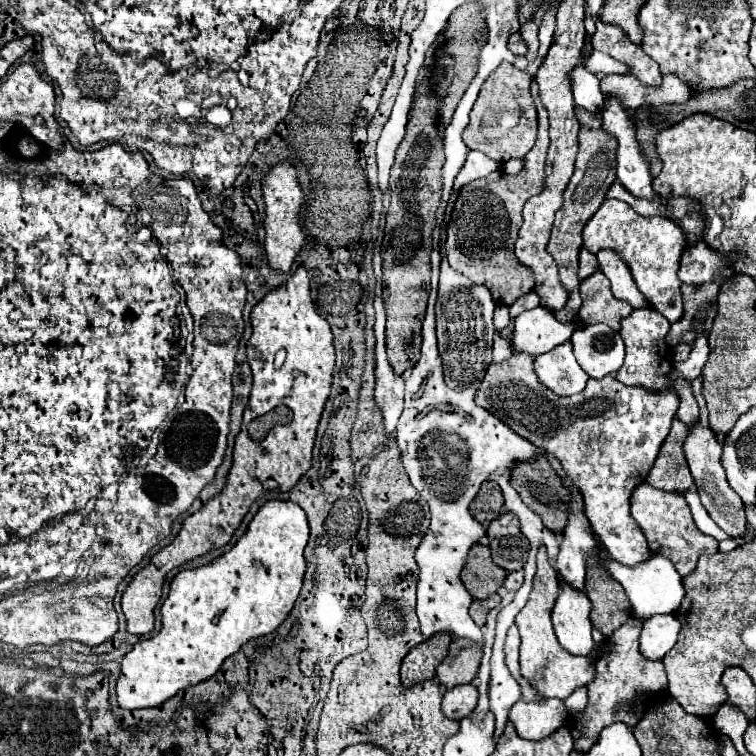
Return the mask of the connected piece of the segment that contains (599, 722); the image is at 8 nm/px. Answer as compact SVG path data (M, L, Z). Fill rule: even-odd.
M630 615L630 619L614 631L606 641L606 653L596 657L594 669L596 677L586 685L588 689L588 705L584 711L570 715L568 729L574 737L574 749L578 753L586 753L598 739L598 733L612 723L624 723L628 727L634 727L644 711L646 711L646 697L654 697L662 693L668 687L666 671L662 661L650 661L640 653L640 631L642 631L642 619ZM620 703L626 703L628 707L624 711L618 709Z

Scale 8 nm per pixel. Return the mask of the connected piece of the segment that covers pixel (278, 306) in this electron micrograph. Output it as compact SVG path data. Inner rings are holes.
M298 267L296 273L286 281L286 287L278 287L274 289L272 293L268 293L254 309L252 309L252 337L248 341L248 365L252 369L252 375L254 375L254 385L252 385L252 393L250 393L250 399L248 399L248 405L244 409L244 421L242 421L242 431L236 435L236 445L234 445L234 465L228 473L228 479L226 479L226 487L222 489L220 495L212 497L198 513L190 515L178 537L164 549L160 549L150 565L146 565L144 569L140 569L134 579L130 581L124 597L122 597L122 611L126 615L126 621L128 621L128 631L134 633L134 635L146 635L154 629L154 607L158 603L158 599L162 597L162 585L166 581L166 575L178 567L178 565L184 565L186 561L192 561L194 557L200 557L212 549L220 549L224 547L234 531L238 529L240 521L244 519L244 515L248 513L250 505L258 499L258 495L262 493L262 483L268 481L268 479L274 479L278 481L278 485L282 489L292 489L298 479L312 467L312 449L314 449L314 439L316 439L316 429L318 429L318 421L322 417L322 411L324 411L324 405L330 397L330 387L332 387L332 371L334 371L334 345L332 345L332 331L330 331L330 325L328 321L324 321L320 317L320 313L316 311L314 303L312 303L312 297L310 297L310 279L308 279L308 273L304 267ZM278 351L286 351L286 359L282 363L276 363L276 353ZM280 405L286 405L292 413L294 413L294 419L288 427L274 427L268 437L260 443L252 441L248 437L248 423L268 411L272 411L274 407L280 407Z

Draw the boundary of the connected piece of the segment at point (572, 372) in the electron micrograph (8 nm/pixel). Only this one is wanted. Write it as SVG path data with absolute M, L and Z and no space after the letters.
M570 341L560 343L544 355L538 355L534 361L534 369L540 383L558 395L580 393L590 379L582 371L582 367L578 367Z

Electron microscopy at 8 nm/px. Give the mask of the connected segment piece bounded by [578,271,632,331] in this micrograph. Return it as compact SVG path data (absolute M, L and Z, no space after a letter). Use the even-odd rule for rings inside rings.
M602 271L590 275L580 283L582 307L578 317L586 325L606 323L614 331L620 331L620 321L632 313L632 305L628 301L616 299L610 291L610 281Z

